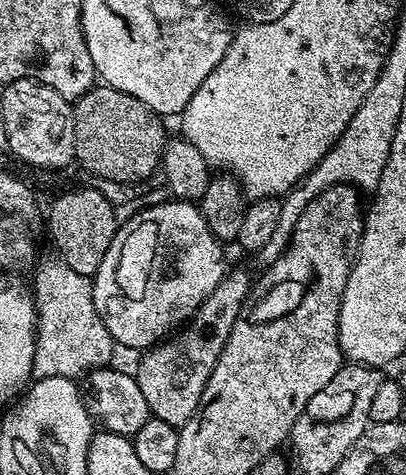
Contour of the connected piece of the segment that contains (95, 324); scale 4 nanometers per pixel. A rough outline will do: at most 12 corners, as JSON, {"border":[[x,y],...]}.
{"border":[[55,253],[32,276],[35,379],[75,379],[116,343],[91,279]]}

